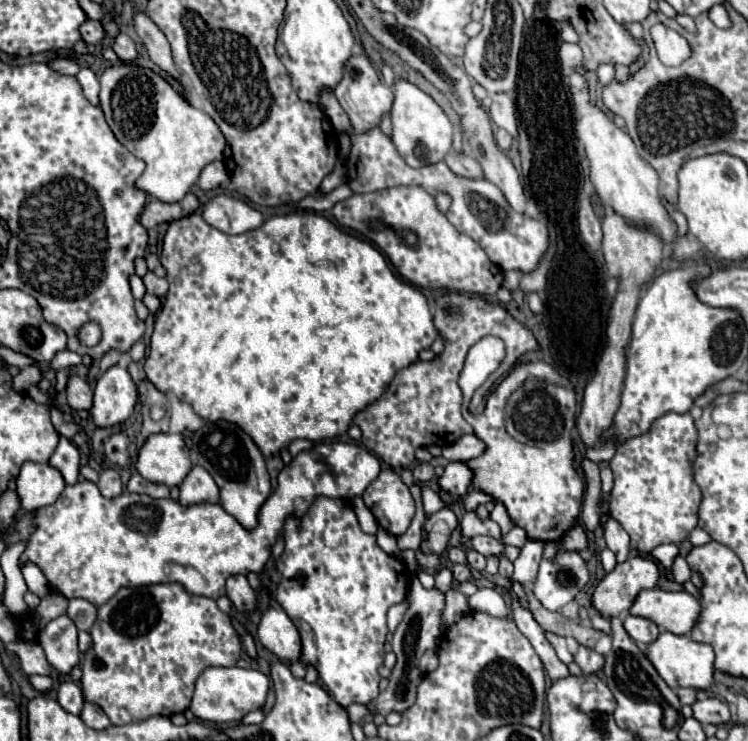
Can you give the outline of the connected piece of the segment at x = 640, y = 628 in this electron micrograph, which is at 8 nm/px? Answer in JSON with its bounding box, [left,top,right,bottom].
[623,615,659,645]

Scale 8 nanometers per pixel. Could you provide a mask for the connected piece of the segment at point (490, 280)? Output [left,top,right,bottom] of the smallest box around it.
[333,187,503,297]

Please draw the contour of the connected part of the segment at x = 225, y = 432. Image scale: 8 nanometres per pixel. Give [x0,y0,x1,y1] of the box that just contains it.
[193,423,271,529]

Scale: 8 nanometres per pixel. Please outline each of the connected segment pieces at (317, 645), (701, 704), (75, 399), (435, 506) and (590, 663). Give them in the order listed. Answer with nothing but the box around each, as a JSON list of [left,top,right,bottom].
[[275,497,407,707],[693,697,731,725],[67,375,93,409],[421,485,445,515],[573,645,605,673]]

